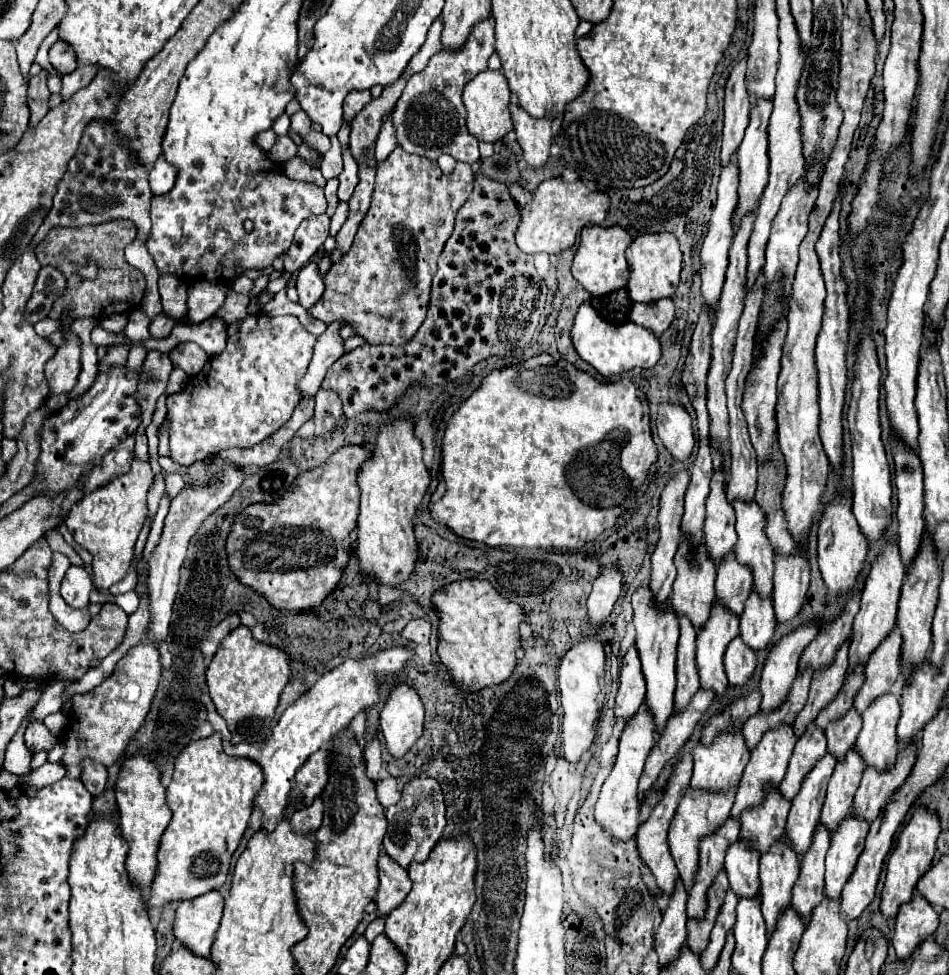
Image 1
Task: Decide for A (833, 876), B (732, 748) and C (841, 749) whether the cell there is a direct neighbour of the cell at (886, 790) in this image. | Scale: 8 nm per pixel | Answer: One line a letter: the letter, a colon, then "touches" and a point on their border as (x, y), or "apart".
A: touches (860, 818)
B: apart
C: apart

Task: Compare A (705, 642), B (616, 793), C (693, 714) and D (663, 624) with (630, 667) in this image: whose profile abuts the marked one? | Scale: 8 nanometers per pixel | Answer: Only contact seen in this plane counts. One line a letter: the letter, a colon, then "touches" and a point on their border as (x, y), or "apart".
A: apart
B: touches (634, 716)
C: apart
D: touches (642, 674)

